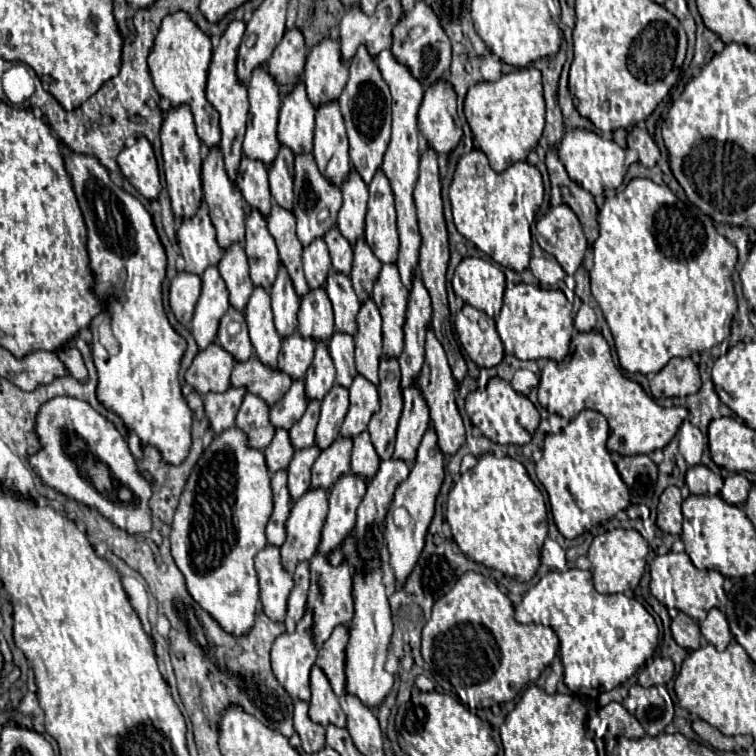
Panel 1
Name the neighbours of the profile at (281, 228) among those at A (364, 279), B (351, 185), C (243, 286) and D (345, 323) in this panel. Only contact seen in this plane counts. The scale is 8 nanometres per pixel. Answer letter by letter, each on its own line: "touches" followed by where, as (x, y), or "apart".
A: apart
B: apart
C: apart
D: apart

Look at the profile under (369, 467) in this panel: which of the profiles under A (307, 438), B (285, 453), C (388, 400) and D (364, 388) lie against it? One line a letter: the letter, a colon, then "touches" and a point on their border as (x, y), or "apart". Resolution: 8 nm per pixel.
A: apart
B: apart
C: touches (373, 444)
D: touches (359, 433)

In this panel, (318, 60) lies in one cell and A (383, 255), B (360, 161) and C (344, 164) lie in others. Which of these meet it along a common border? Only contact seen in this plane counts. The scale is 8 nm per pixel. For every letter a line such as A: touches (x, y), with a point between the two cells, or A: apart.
A: apart
B: touches (346, 81)
C: touches (326, 102)

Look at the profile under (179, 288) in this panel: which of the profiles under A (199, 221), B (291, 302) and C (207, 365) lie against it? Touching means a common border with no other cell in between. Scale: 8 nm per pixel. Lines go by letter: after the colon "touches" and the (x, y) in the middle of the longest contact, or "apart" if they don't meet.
A: touches (191, 272)
B: apart
C: apart

